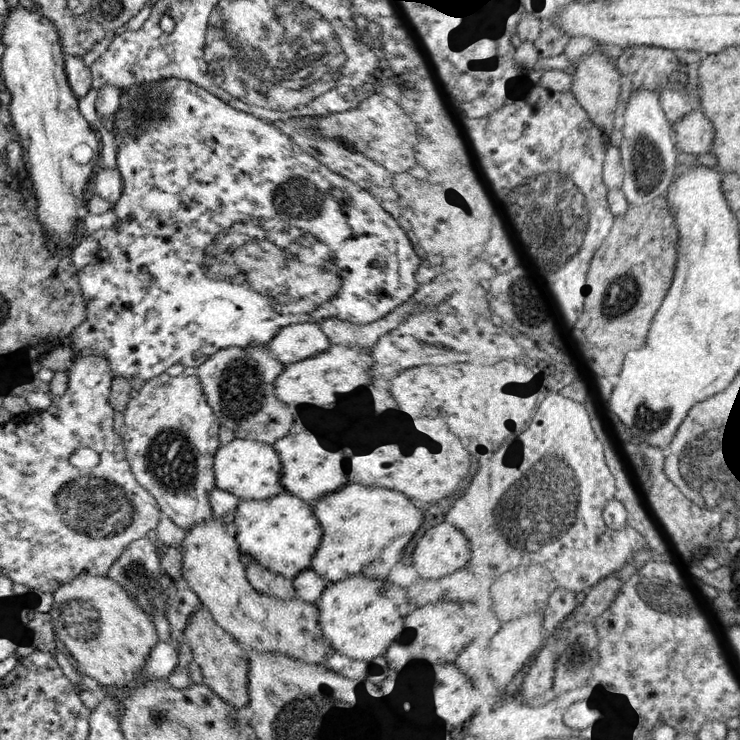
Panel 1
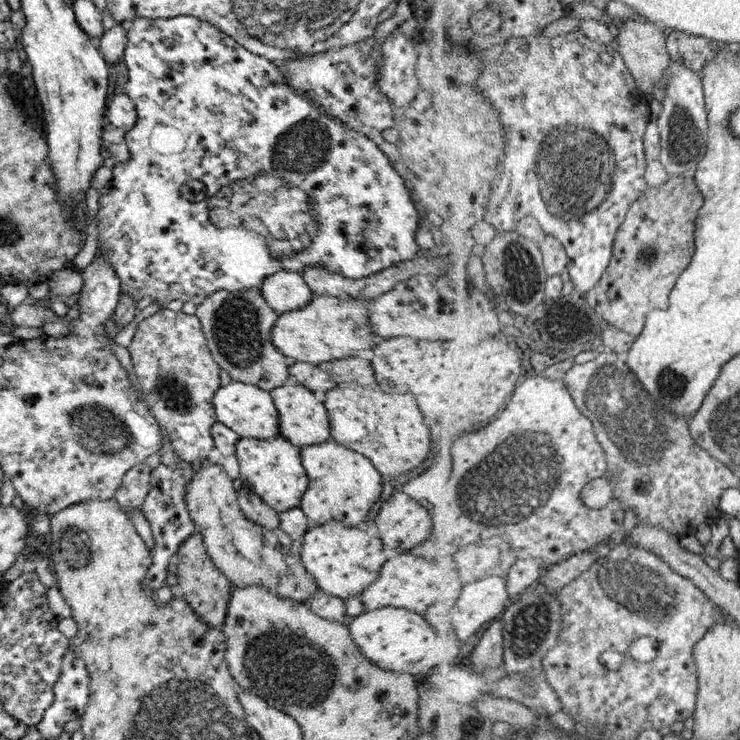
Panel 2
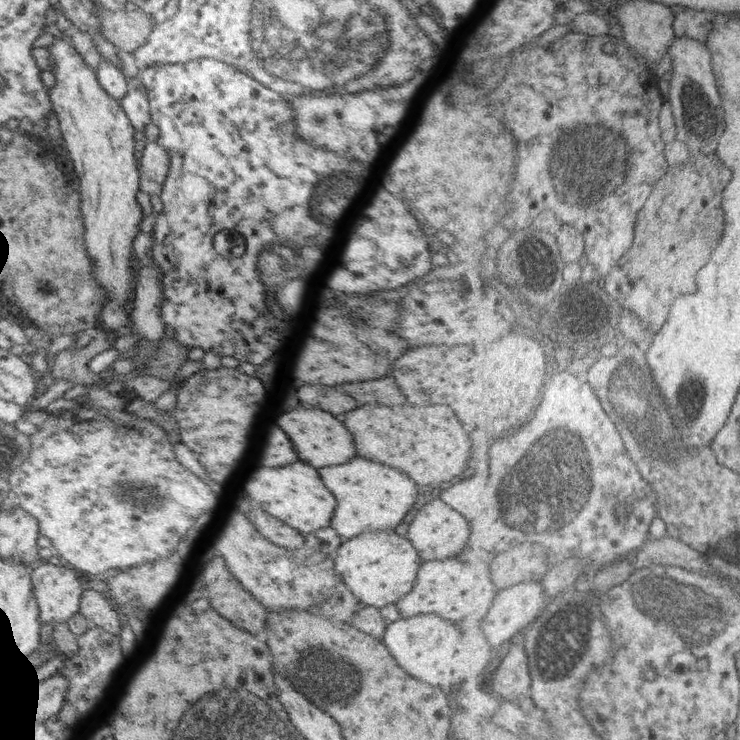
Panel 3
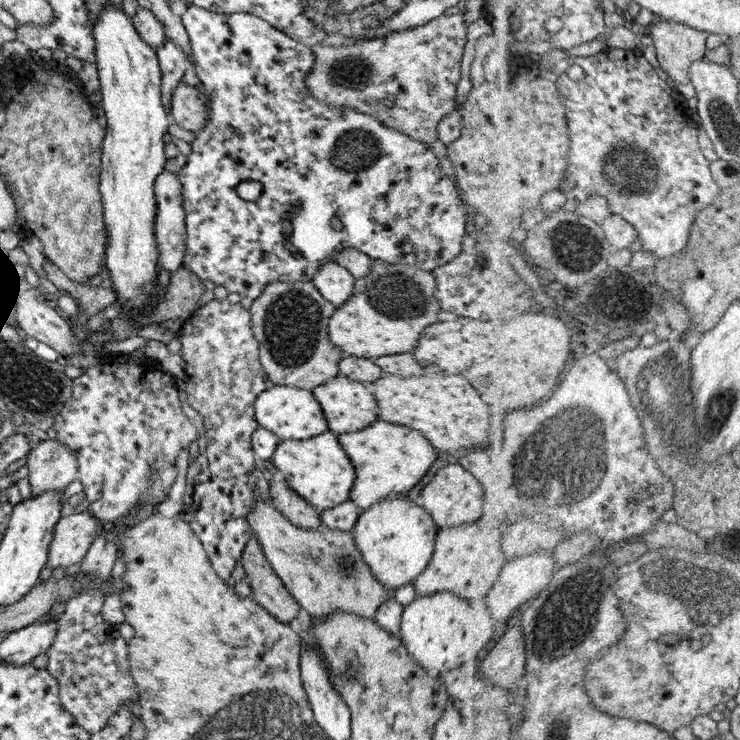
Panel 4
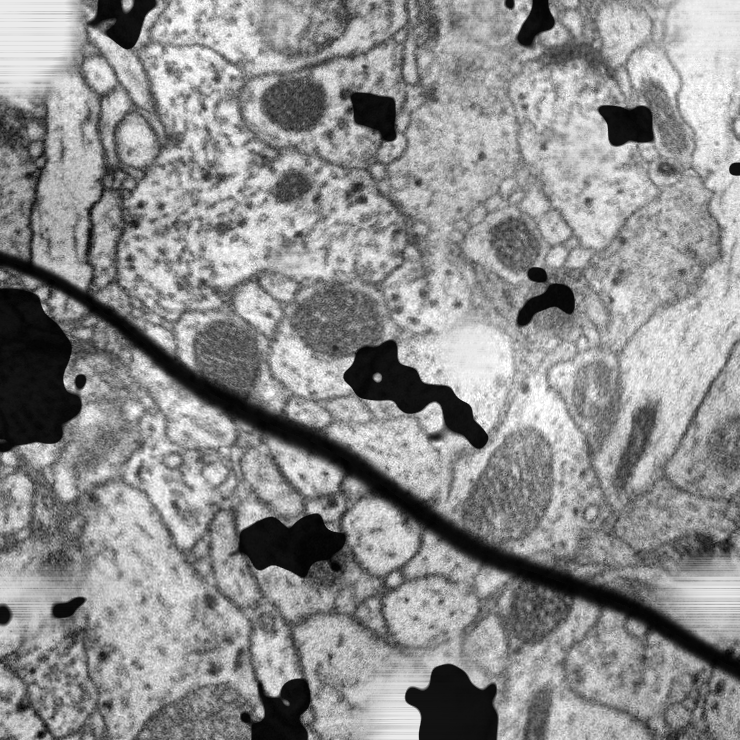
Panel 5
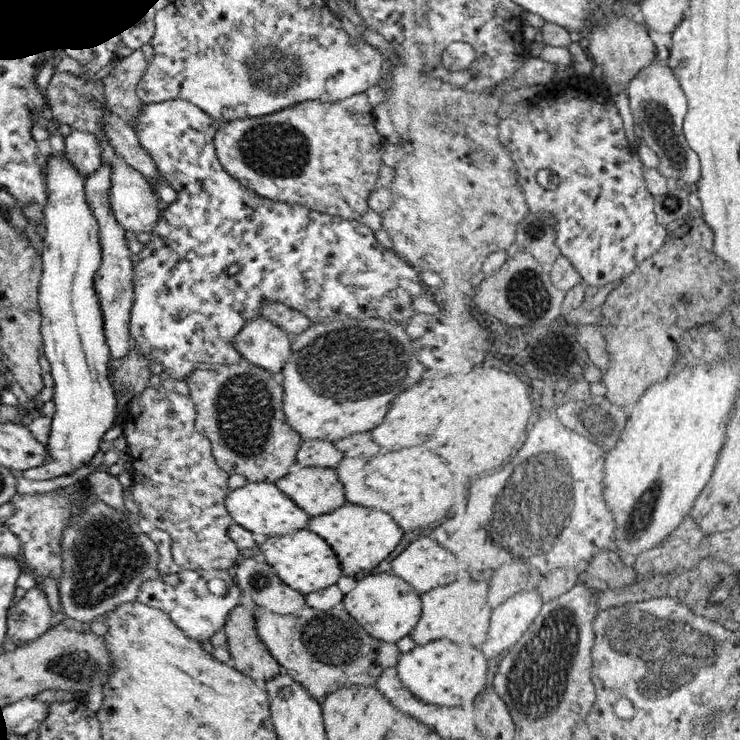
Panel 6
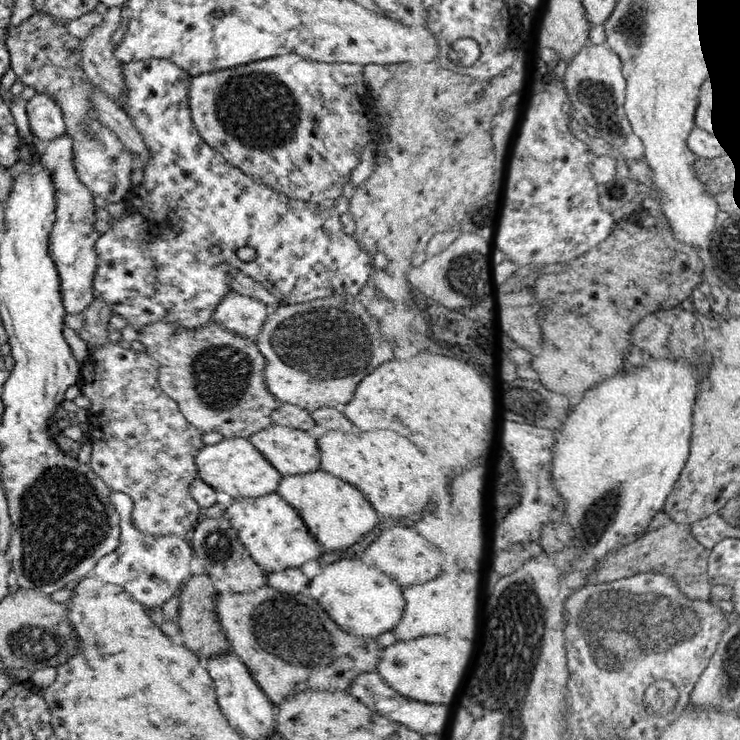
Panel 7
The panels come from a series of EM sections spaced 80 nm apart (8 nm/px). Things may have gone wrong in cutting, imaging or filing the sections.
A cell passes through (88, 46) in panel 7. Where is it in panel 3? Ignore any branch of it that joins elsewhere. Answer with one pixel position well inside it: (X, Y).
(127, 31)

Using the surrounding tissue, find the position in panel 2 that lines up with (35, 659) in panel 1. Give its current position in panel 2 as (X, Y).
(21, 584)

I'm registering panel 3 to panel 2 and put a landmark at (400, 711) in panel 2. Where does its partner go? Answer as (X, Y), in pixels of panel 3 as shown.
(431, 724)

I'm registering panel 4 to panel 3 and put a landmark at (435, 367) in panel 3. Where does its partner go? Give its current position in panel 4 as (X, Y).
(451, 340)

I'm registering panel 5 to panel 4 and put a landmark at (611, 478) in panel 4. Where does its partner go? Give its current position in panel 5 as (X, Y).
(556, 503)

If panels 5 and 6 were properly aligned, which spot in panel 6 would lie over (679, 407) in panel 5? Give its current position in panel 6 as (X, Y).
(704, 446)

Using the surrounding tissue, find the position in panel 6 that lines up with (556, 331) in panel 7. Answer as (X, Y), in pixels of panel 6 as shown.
(618, 347)

